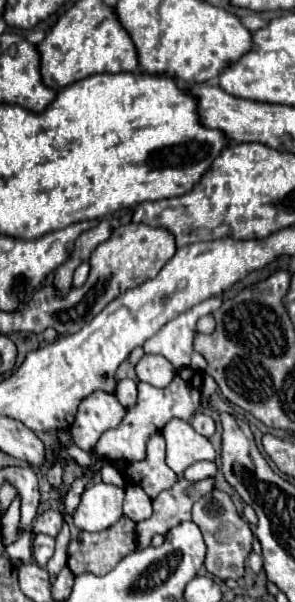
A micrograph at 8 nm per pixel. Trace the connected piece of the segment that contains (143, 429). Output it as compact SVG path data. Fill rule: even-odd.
M180 369L168 387L152 387L148 383L138 383L138 403L128 409L126 417L116 429L108 429L102 433L100 441L94 445L90 453L98 455L106 461L142 461L146 457L146 441L148 437L162 431L162 427L172 419L192 419L192 415L200 407L200 391L202 391L202 373L196 369Z

